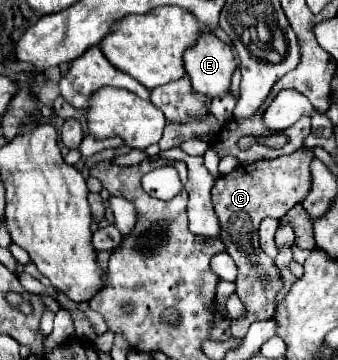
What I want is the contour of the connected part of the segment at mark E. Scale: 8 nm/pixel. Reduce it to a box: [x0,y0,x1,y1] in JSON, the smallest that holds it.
[183,30,237,98]

